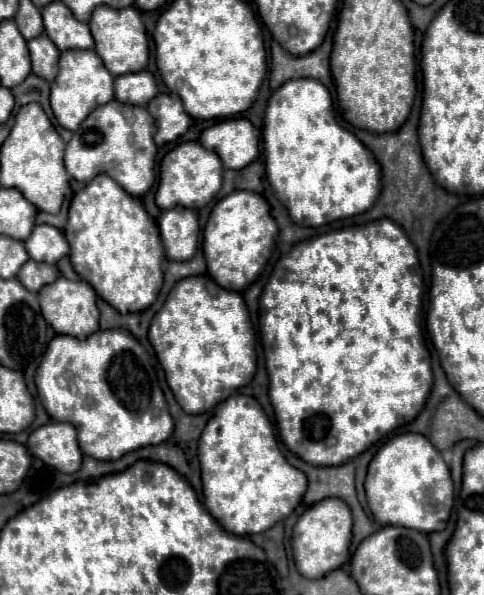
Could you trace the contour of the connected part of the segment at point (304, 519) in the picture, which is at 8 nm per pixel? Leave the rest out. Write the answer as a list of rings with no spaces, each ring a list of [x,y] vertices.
[[[325,498],[301,514],[293,528],[293,556],[299,574],[305,578],[321,578],[325,572],[341,568],[349,560],[349,546],[353,536],[351,508],[341,498]]]

